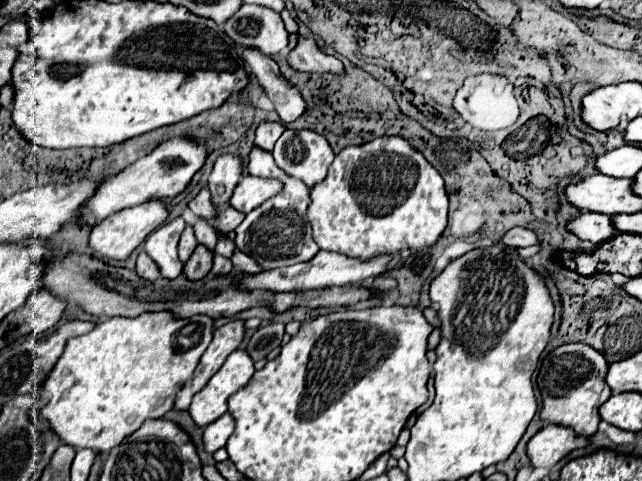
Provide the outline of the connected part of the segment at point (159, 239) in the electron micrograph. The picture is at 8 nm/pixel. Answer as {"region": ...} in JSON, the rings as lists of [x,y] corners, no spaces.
{"region":[[[178,217],[174,221],[164,223],[156,231],[152,231],[144,243],[146,255],[152,257],[152,261],[158,265],[160,275],[164,279],[176,279],[182,273],[184,263],[178,259],[178,239],[184,229],[184,219]]]}

